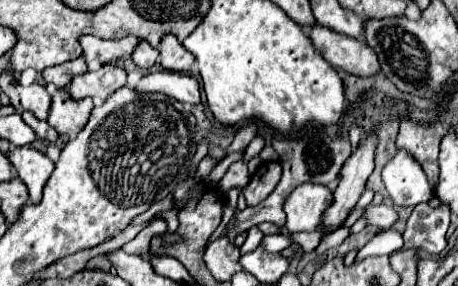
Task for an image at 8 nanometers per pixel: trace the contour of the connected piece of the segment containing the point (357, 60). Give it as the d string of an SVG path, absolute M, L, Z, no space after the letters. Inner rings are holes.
M315 24L309 34L315 50L335 68L353 76L375 76L381 72L377 54L367 42L355 42L353 38L341 38L341 34L333 34L333 30Z

